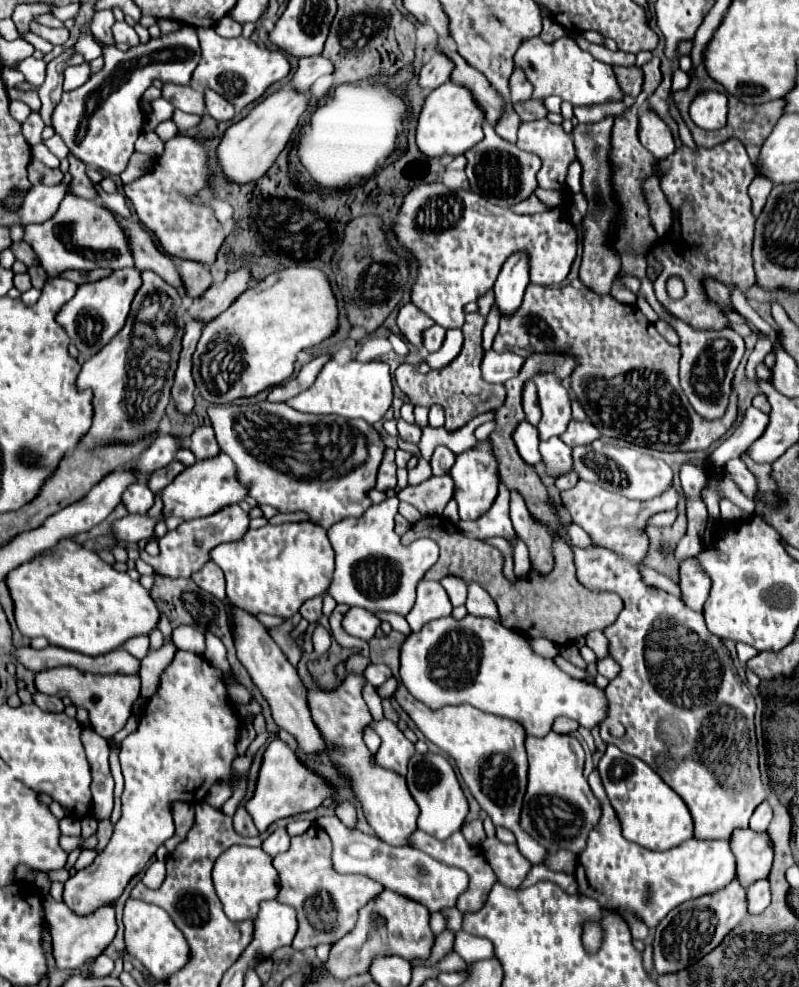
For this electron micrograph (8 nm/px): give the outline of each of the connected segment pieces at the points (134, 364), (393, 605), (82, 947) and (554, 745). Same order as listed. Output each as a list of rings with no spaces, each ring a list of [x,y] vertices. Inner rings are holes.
[[[141,294],[137,296],[137,300],[133,302],[131,306],[131,314],[123,326],[123,330],[119,330],[119,334],[115,334],[115,338],[103,348],[99,350],[93,358],[89,358],[85,364],[83,364],[83,370],[79,374],[79,380],[77,380],[77,386],[83,388],[83,390],[93,390],[95,398],[93,398],[93,404],[95,404],[95,418],[93,418],[93,426],[91,430],[87,432],[87,436],[81,440],[81,444],[85,448],[91,448],[91,444],[107,444],[107,440],[135,440],[135,436],[143,436],[143,432],[155,432],[155,428],[159,428],[159,422],[165,414],[165,408],[171,400],[171,386],[173,386],[173,376],[175,376],[175,368],[177,368],[177,348],[171,348],[171,358],[169,358],[169,364],[163,360],[163,362],[151,362],[151,360],[141,360],[141,348],[135,348],[133,344],[133,326],[135,326],[135,320],[137,320],[137,314],[141,310]]]
[[[387,498],[381,504],[373,504],[363,516],[359,518],[345,518],[337,524],[333,524],[327,530],[327,538],[335,550],[335,576],[329,586],[329,594],[347,606],[361,606],[365,610],[385,610],[393,614],[405,616],[409,612],[409,594],[415,594],[417,582],[425,576],[425,572],[437,562],[439,558],[439,546],[435,540],[415,540],[409,546],[403,546],[399,542],[399,536],[395,534],[395,522],[393,516],[397,514],[397,498]]]
[[[51,896],[43,898],[45,906],[45,916],[51,928],[51,938],[53,938],[53,958],[57,968],[79,968],[85,962],[97,958],[107,944],[115,938],[117,924],[115,924],[115,908],[113,904],[99,906],[97,910],[77,916],[71,908],[67,908],[63,902],[55,902]]]
[[[549,732],[543,738],[527,738],[529,748],[529,786],[523,800],[521,826],[549,852],[569,850],[575,856],[587,846],[587,836],[601,818],[599,800],[593,796],[585,778],[585,752],[569,734]]]

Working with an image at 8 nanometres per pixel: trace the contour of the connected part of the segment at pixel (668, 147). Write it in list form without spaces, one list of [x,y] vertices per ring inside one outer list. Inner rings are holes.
[[[645,110],[639,118],[639,140],[659,160],[665,160],[669,154],[675,152],[675,142],[673,142],[671,130],[651,110]]]

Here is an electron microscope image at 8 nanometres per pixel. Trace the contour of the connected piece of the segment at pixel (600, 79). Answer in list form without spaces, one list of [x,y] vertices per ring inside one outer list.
[[[569,36],[555,40],[553,44],[545,44],[541,38],[525,40],[515,52],[515,66],[523,68],[529,82],[535,88],[537,98],[547,98],[551,94],[561,96],[573,106],[591,106],[613,100],[623,100],[623,92],[617,86],[613,68],[605,62],[595,60],[589,52],[581,50],[577,42]]]

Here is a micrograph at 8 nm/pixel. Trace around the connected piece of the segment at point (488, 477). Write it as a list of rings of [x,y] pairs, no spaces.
[[[477,442],[475,448],[459,454],[451,468],[451,478],[455,480],[455,500],[459,502],[461,520],[477,520],[479,516],[483,516],[493,504],[499,486],[499,462],[493,454],[491,442]]]

